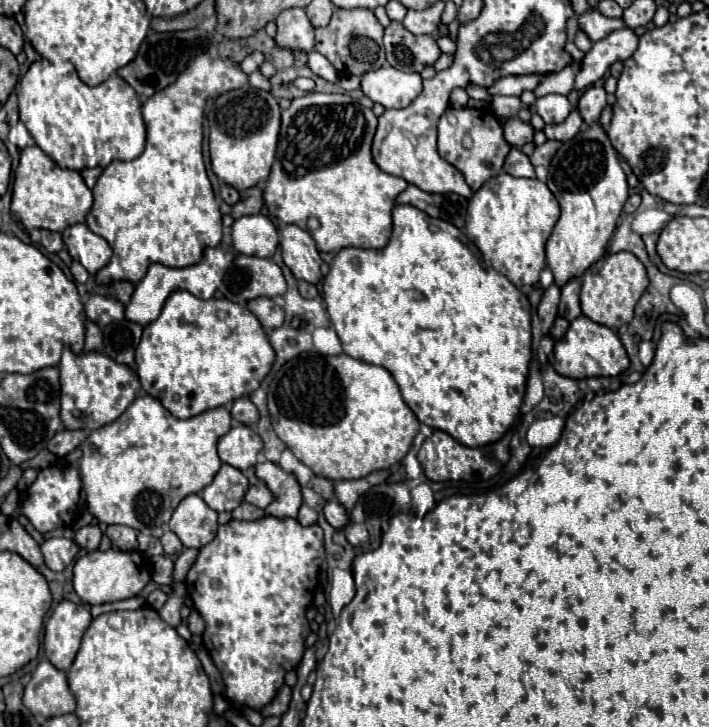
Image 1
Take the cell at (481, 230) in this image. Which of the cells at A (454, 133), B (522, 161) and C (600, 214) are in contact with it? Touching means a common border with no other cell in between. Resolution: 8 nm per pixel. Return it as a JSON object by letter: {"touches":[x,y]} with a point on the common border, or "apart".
{"A":{"touches":[487,181]},"B":{"touches":[516,175]},"C":{"touches":[555,222]}}

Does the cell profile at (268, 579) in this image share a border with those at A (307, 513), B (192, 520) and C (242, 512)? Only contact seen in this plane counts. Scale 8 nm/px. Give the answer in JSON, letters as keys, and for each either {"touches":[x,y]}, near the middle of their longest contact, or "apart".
{"A":{"touches":[304,525]},"B":{"touches":[212,539]},"C":{"touches":[248,520]}}

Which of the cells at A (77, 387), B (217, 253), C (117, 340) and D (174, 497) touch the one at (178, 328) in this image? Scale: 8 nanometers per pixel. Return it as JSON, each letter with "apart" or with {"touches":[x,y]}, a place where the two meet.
{"A":{"touches":[138,377]},"B":{"touches":[169,295]},"C":{"touches":[137,346]},"D":{"touches":[180,417]}}

